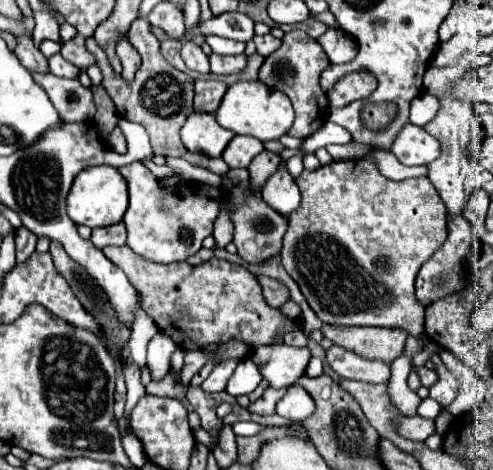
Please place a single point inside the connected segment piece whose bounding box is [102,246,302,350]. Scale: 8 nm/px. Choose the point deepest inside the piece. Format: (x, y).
(218, 301)

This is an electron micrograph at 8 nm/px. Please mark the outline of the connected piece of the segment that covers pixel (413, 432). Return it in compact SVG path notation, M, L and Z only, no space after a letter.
M410 416L398 420L398 428L406 438L412 440L426 440L430 434L434 434L434 420L426 420L420 416Z

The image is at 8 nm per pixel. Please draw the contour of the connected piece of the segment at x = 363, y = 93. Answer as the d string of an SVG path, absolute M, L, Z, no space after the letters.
M354 72L350 76L344 76L328 94L330 108L342 108L354 100L368 98L374 90L376 90L376 80L366 72Z

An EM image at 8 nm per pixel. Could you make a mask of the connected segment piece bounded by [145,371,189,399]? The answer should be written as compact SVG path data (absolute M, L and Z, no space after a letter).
M169 371L162 380L151 381L145 390L146 393L156 396L183 399L186 396L187 387L189 386L177 382L172 372Z

